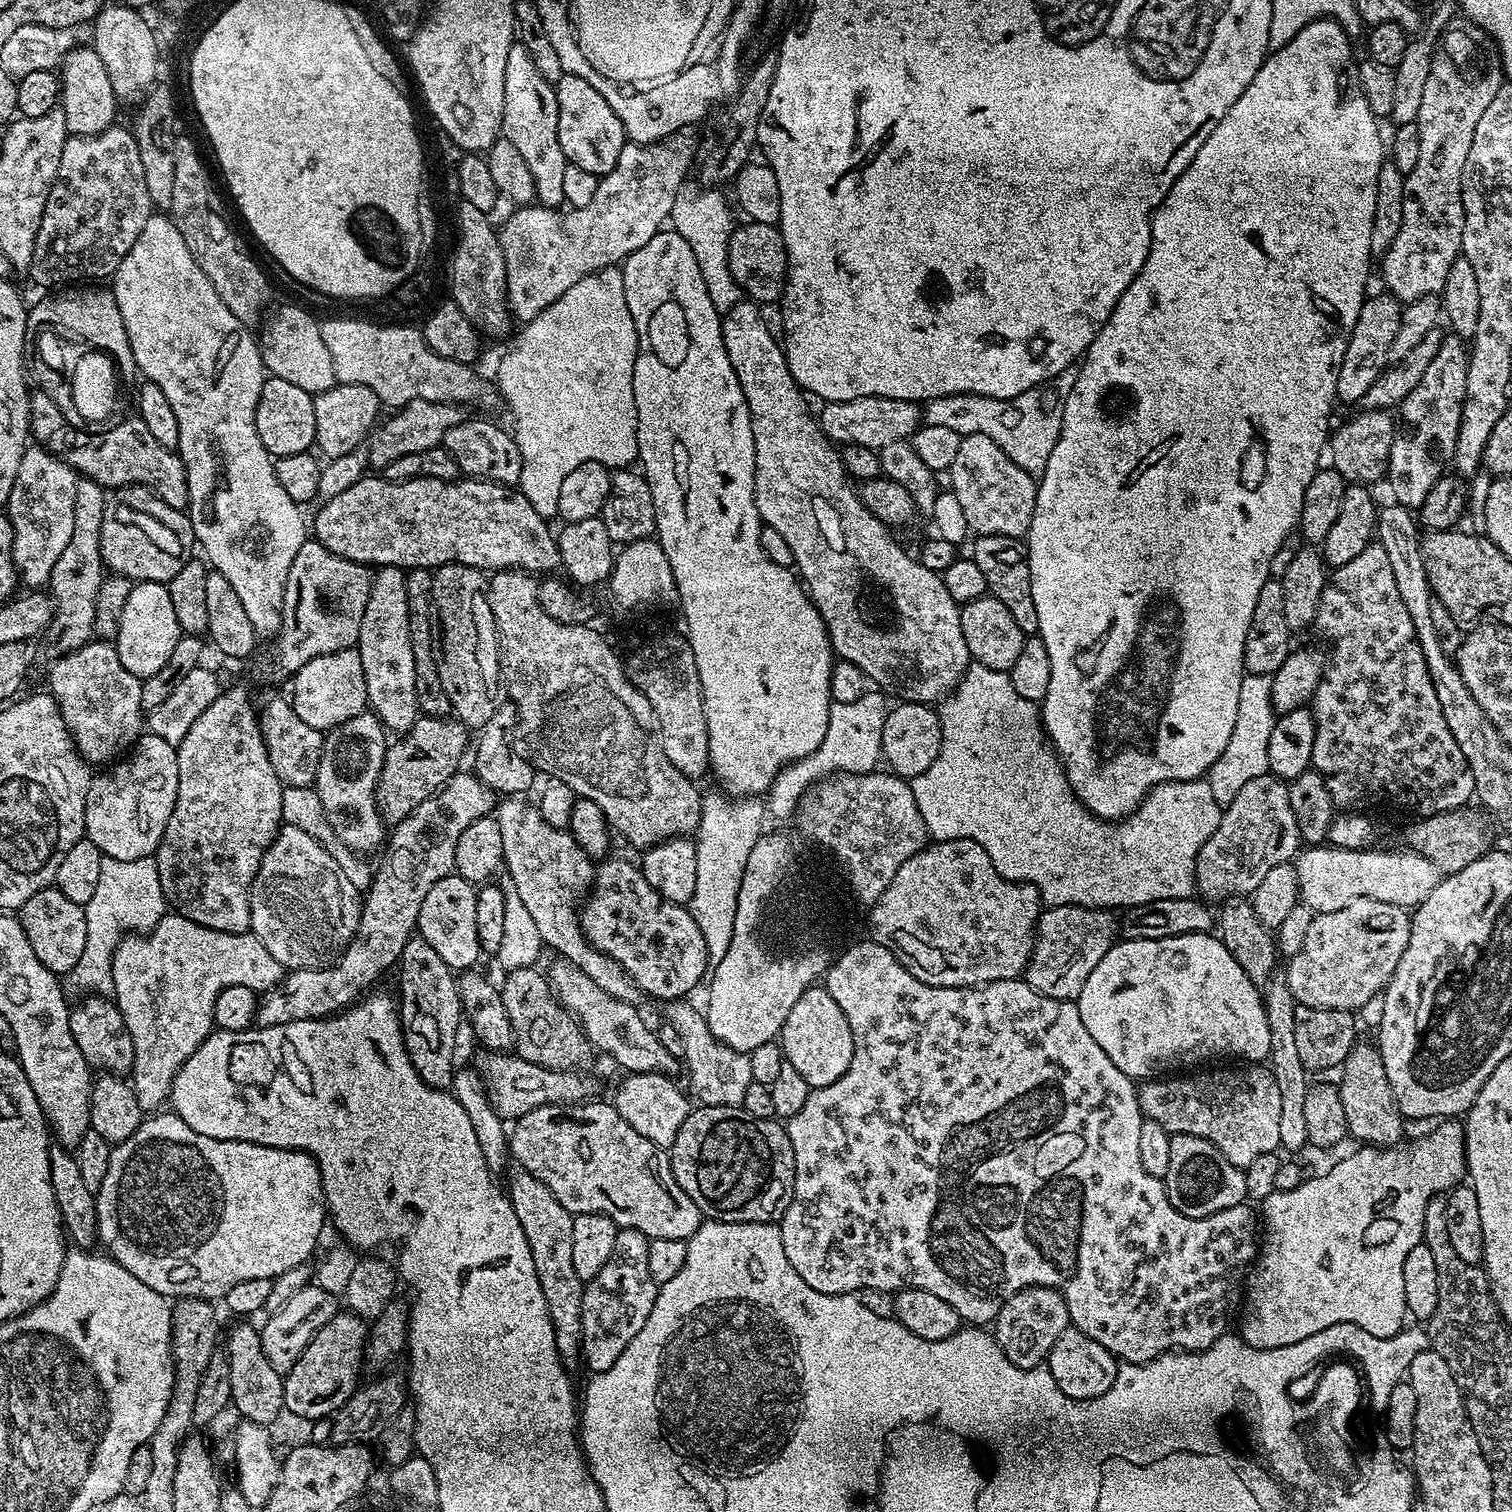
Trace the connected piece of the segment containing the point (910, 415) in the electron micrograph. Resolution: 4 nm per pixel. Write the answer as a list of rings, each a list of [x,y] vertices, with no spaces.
[[[867,396],[846,402],[828,402],[818,412],[820,429],[837,445],[857,444],[860,448],[880,449],[890,442],[908,440],[922,424],[922,408],[917,401]]]

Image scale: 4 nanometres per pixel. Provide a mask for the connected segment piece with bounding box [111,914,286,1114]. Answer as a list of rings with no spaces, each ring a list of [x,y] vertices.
[[[166,914],[152,931],[147,934],[132,934],[121,939],[112,956],[112,990],[116,1009],[130,1030],[134,1042],[134,1062],[130,1073],[130,1083],[136,1091],[138,1106],[145,1113],[152,1114],[172,1095],[172,1083],[178,1070],[194,1054],[200,1043],[213,1031],[212,1011],[218,994],[226,986],[250,986],[258,994],[279,985],[284,979],[286,970],[258,942],[258,938],[247,932],[223,932],[210,930],[198,922],[179,914]]]

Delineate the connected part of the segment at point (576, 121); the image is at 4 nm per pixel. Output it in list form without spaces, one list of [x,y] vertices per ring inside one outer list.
[[[565,72],[563,78],[554,87],[558,102],[558,142],[562,146],[562,154],[570,164],[582,166],[582,170],[590,170],[590,174],[595,176],[605,176],[607,172],[614,170],[618,162],[618,154],[622,154],[626,143],[623,120],[618,118],[618,114],[614,114],[610,102],[606,102],[606,98],[602,98],[602,94],[598,94],[598,90],[594,90],[594,86],[586,82],[586,78],[578,78],[574,74]]]

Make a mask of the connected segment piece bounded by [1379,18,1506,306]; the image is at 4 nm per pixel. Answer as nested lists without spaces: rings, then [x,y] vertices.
[[[1453,18],[1448,21],[1448,25],[1442,29],[1439,36],[1430,74],[1422,90],[1422,106],[1418,106],[1416,115],[1421,146],[1414,170],[1410,170],[1404,178],[1405,198],[1402,202],[1401,229],[1379,261],[1380,276],[1388,287],[1385,289],[1404,306],[1412,304],[1418,298],[1440,294],[1446,286],[1450,266],[1462,255],[1462,174],[1466,158],[1470,154],[1470,142],[1474,142],[1474,129],[1482,119],[1486,106],[1490,106],[1494,94],[1498,94],[1498,90],[1506,83],[1504,67],[1500,65],[1500,49],[1497,48],[1496,41],[1473,20]]]

